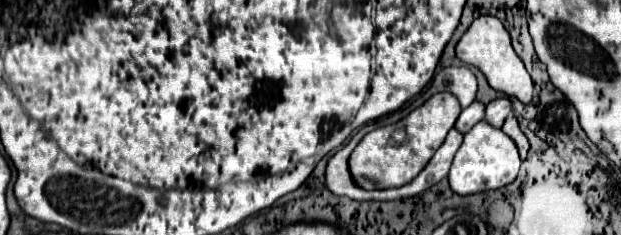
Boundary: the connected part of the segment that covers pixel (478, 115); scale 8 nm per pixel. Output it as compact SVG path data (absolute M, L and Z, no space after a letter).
M473 102L471 106L467 106L467 108L459 114L459 118L457 118L457 122L455 122L455 130L459 130L461 134L467 134L479 120L483 120L483 116L485 116L485 104Z

